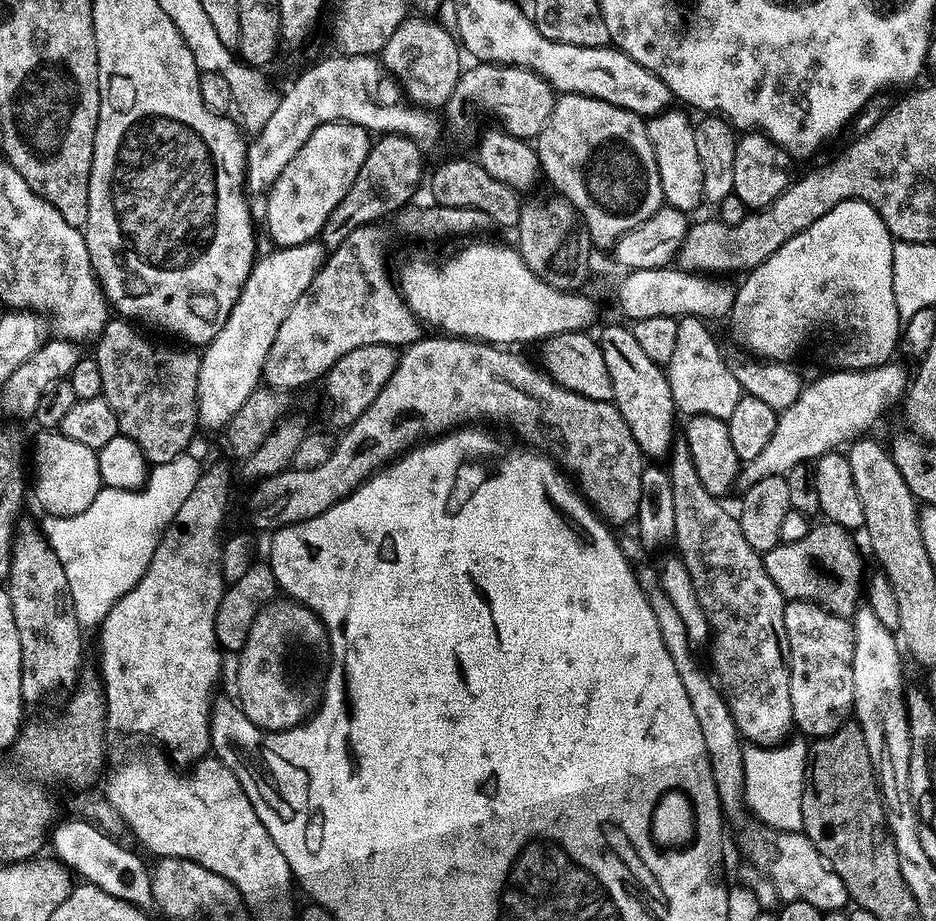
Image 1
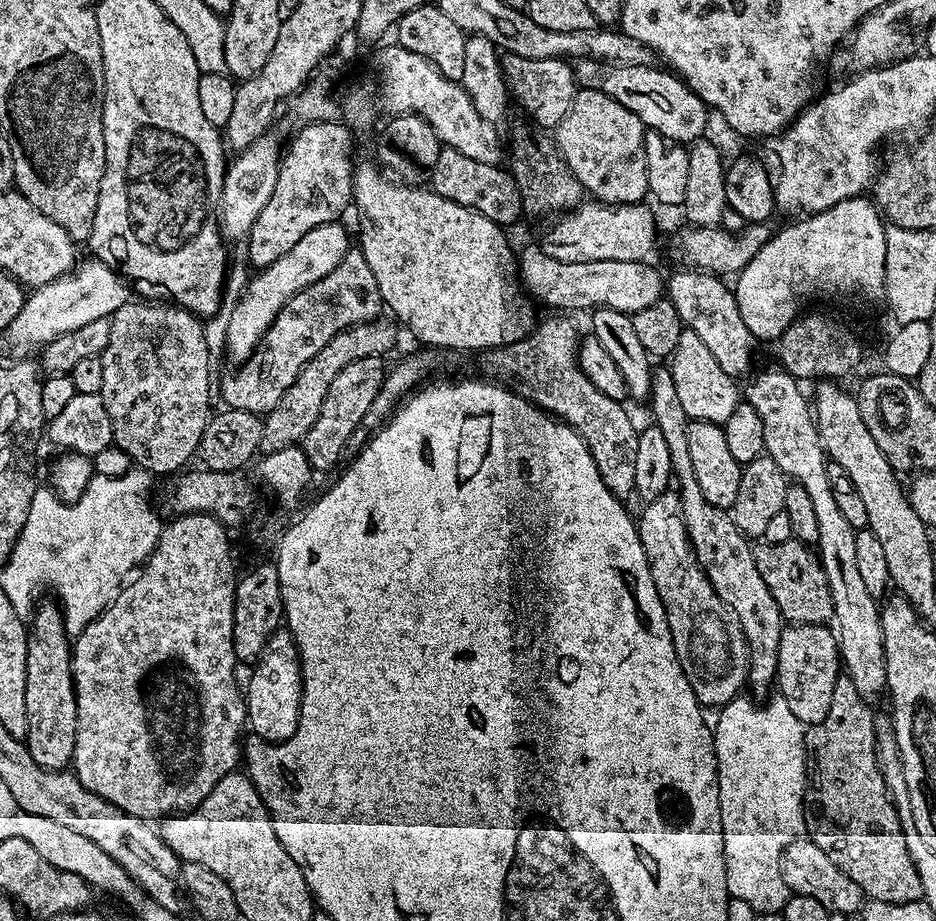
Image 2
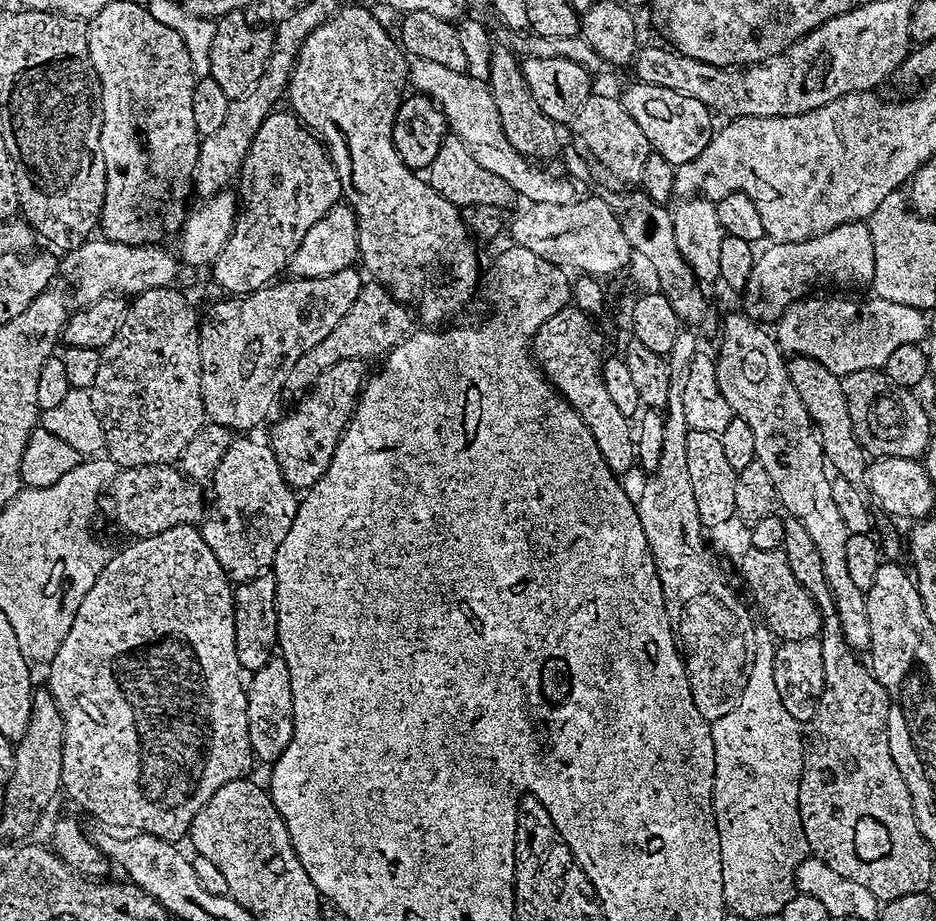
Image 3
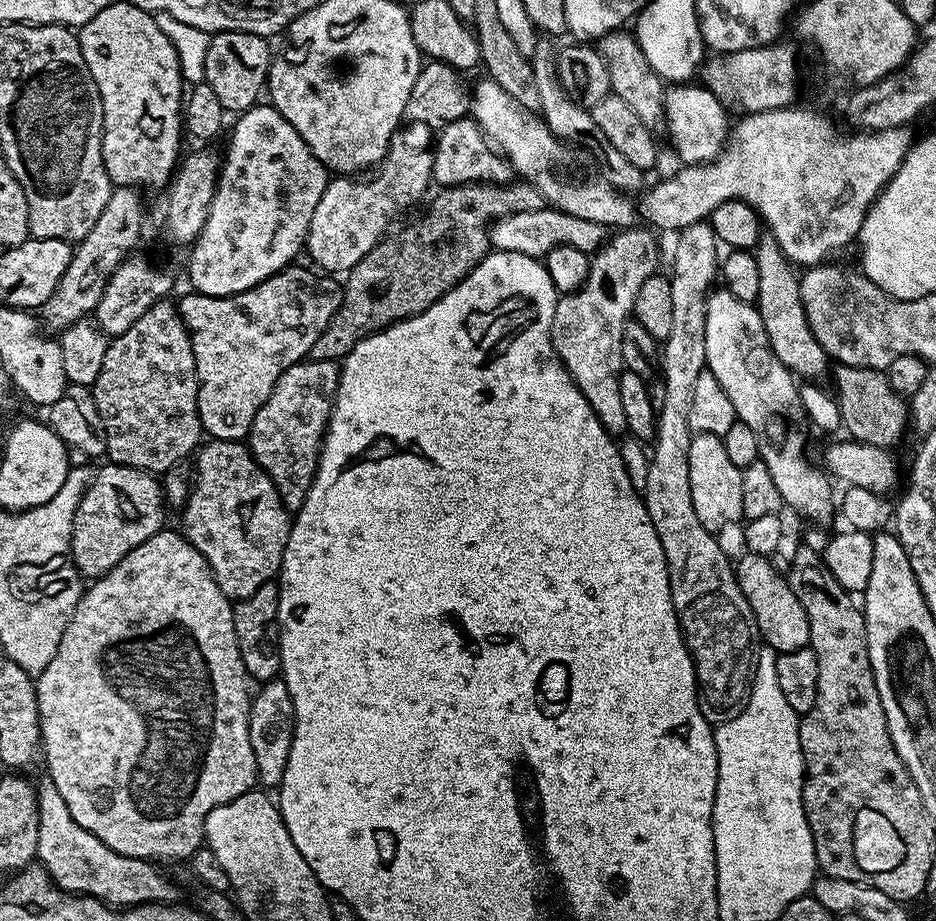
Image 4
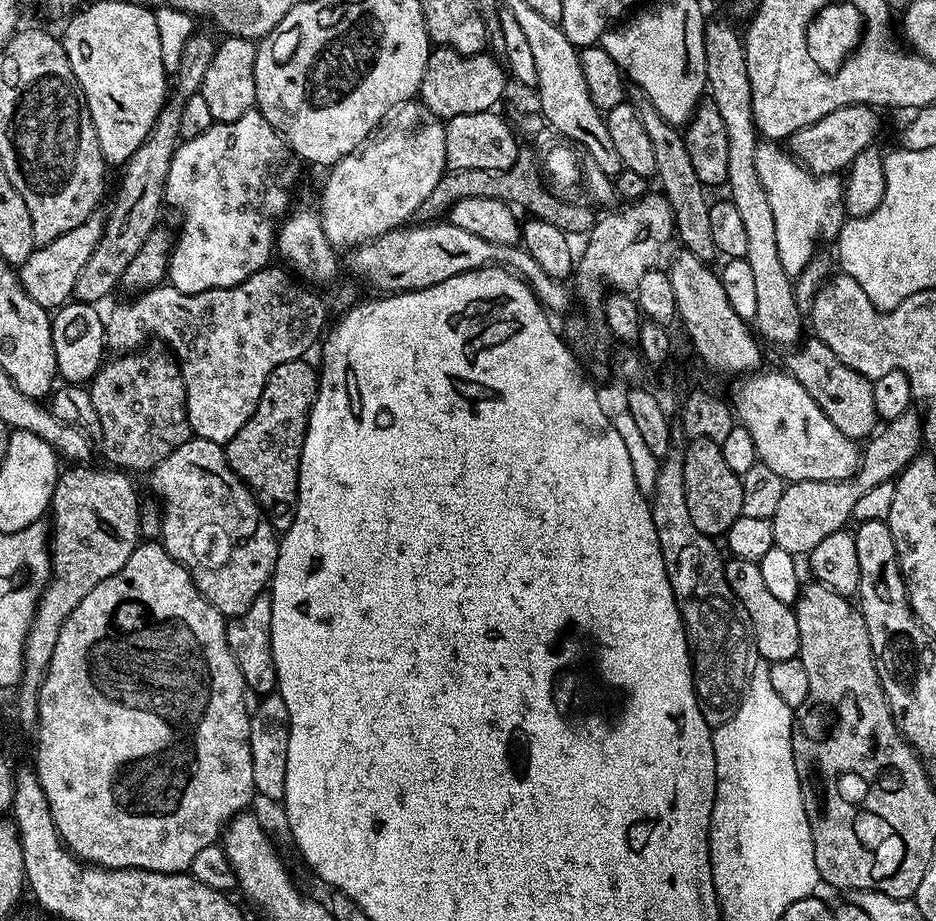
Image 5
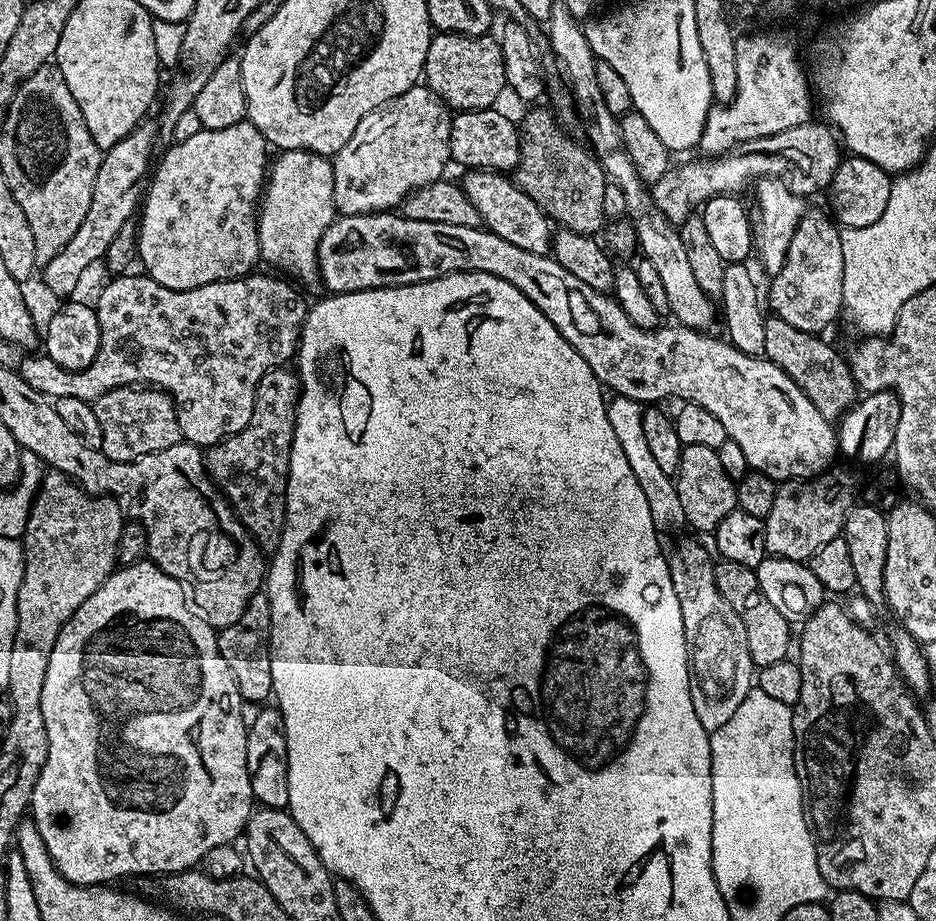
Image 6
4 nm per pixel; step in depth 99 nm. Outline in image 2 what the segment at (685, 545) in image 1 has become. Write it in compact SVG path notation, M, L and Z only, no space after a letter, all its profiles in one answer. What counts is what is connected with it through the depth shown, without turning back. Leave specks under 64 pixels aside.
M657 367L652 374L652 385L648 391L648 400L652 412L656 415L654 425L662 430L670 450L670 462L674 477L674 488L680 497L680 509L684 515L684 525L688 531L688 541L692 544L694 554L708 575L708 581L714 586L718 598L732 611L742 634L748 643L748 684L754 691L772 688L776 682L778 666L778 642L782 631L782 617L774 594L762 582L758 566L752 557L753 549L748 548L749 541L739 530L727 511L710 506L698 487L698 478L694 478L694 466L690 459L690 441L686 439L689 419L682 402L678 399L678 389L674 386L671 367Z

